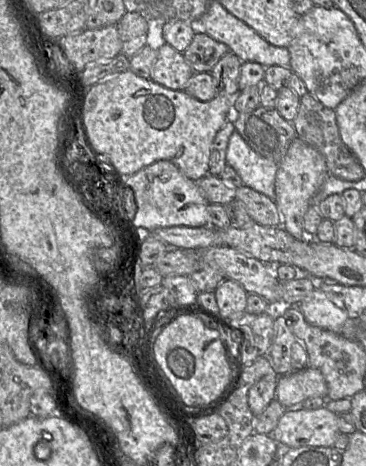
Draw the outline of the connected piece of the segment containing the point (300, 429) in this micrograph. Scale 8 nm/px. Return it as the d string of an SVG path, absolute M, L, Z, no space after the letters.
M323 406L315 410L287 408L271 435L282 448L298 448L333 447L339 434L338 414Z

